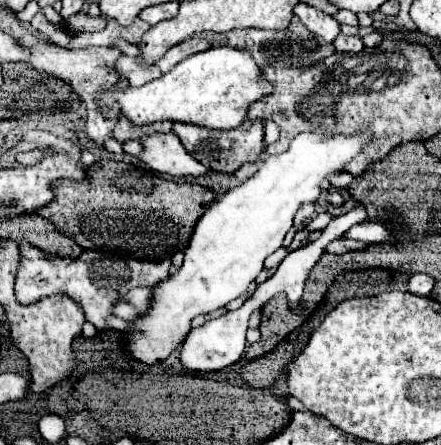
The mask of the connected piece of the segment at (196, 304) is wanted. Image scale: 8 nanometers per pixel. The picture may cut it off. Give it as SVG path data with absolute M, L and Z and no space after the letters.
M360 128L354 134L332 134L332 136L318 136L318 134L298 134L286 152L282 154L264 154L260 160L260 168L254 176L250 176L240 186L228 190L220 200L216 200L196 222L194 236L186 248L184 262L180 270L168 276L160 286L154 286L154 306L134 322L136 332L128 336L128 352L140 362L160 362L170 356L170 352L186 338L190 332L190 322L198 314L212 312L216 308L226 306L242 292L246 292L248 284L256 280L256 276L264 268L264 260L276 252L286 232L292 228L292 220L302 204L316 202L322 194L322 182L330 180L330 176L342 174L344 168L372 142L374 134L370 128Z

